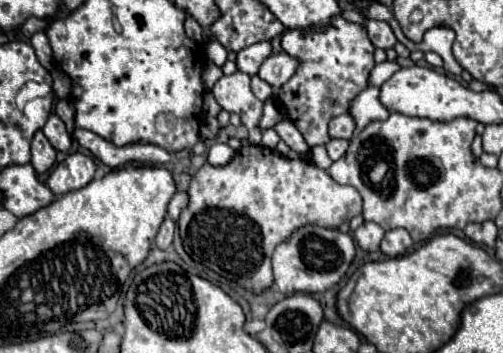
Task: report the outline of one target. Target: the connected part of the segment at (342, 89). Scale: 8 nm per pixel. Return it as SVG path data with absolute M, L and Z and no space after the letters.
M336 16L322 32L318 28L310 28L310 32L286 30L282 34L282 48L298 58L300 66L276 96L308 146L328 144L328 122L348 112L352 98L368 86L368 74L374 68L374 46L362 26Z

